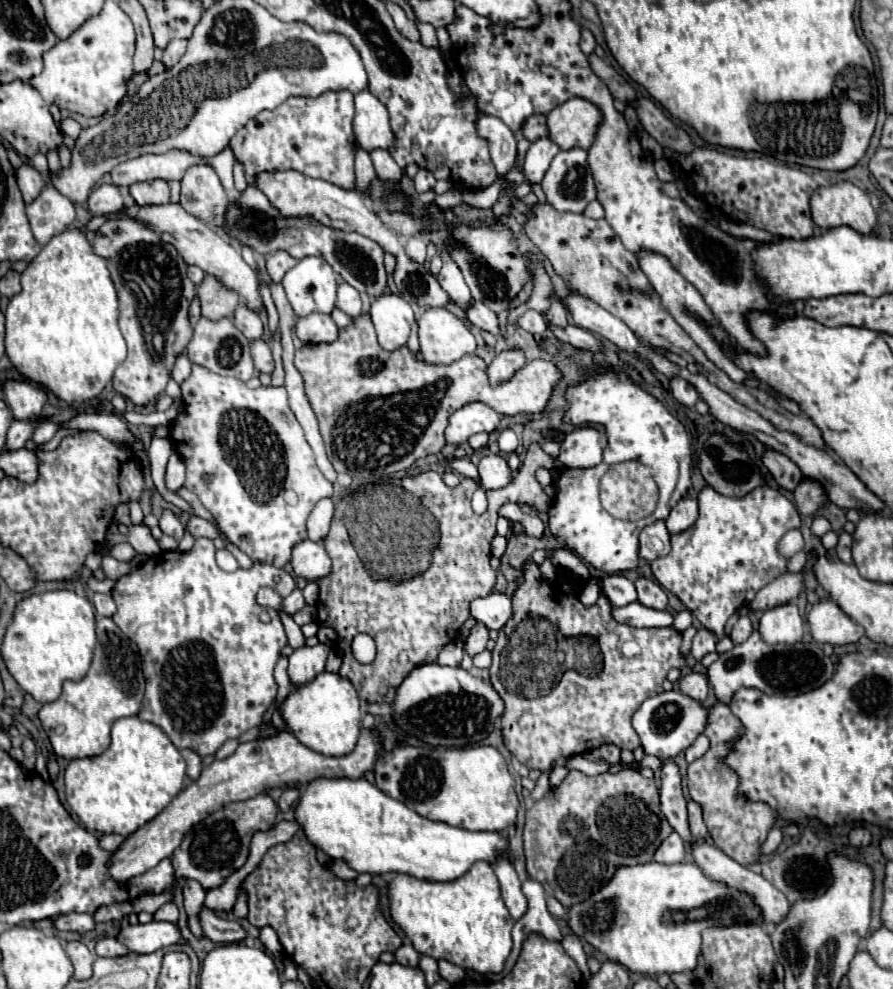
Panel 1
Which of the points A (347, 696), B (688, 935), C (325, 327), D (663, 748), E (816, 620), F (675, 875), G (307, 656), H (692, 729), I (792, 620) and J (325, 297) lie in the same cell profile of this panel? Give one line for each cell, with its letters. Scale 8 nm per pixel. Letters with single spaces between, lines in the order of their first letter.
A
B F
C
D H
E
G
I
J

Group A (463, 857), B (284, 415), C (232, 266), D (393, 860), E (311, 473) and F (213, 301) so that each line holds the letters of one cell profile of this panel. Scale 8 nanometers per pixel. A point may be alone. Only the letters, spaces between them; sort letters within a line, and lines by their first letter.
A D
B E
C
F

